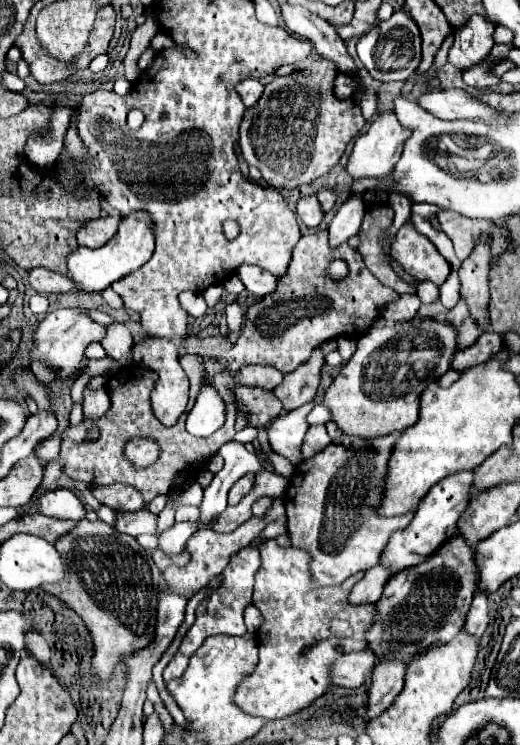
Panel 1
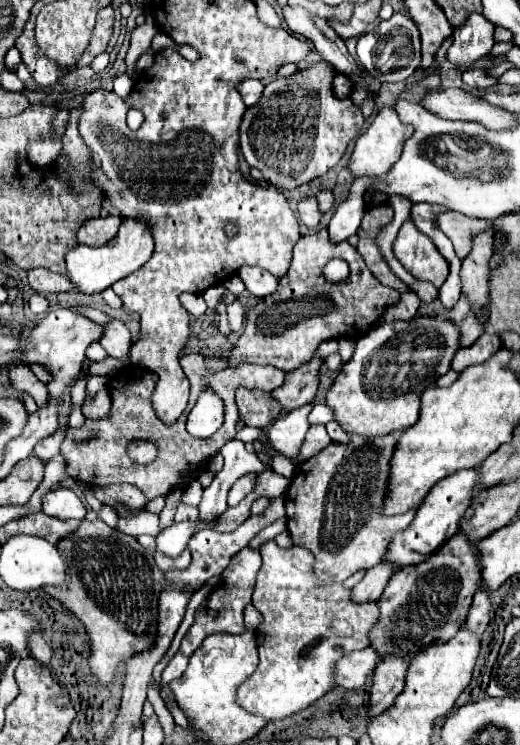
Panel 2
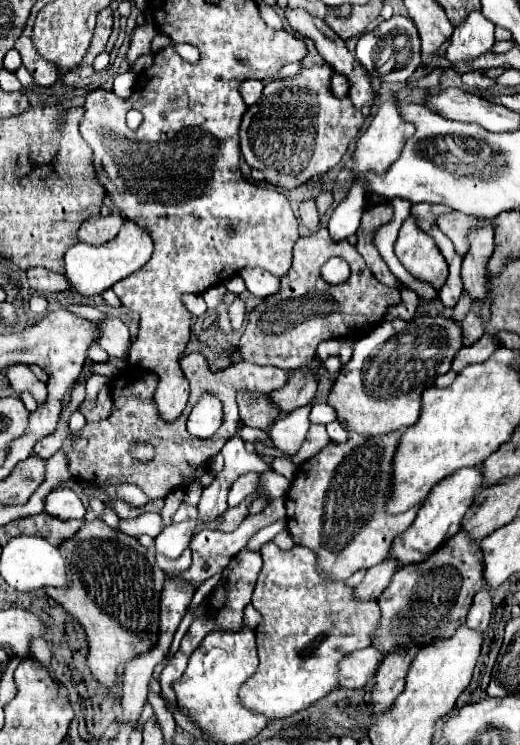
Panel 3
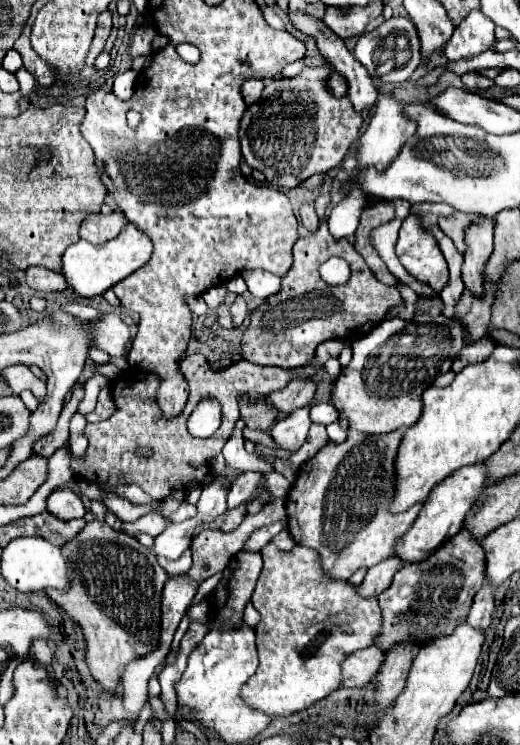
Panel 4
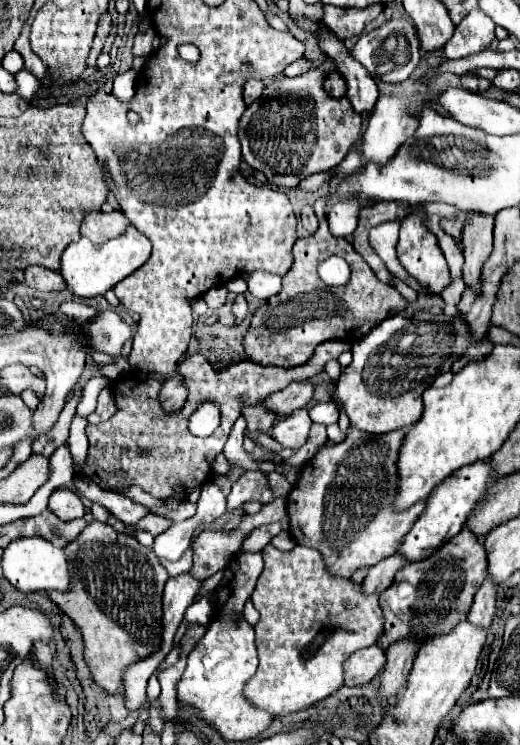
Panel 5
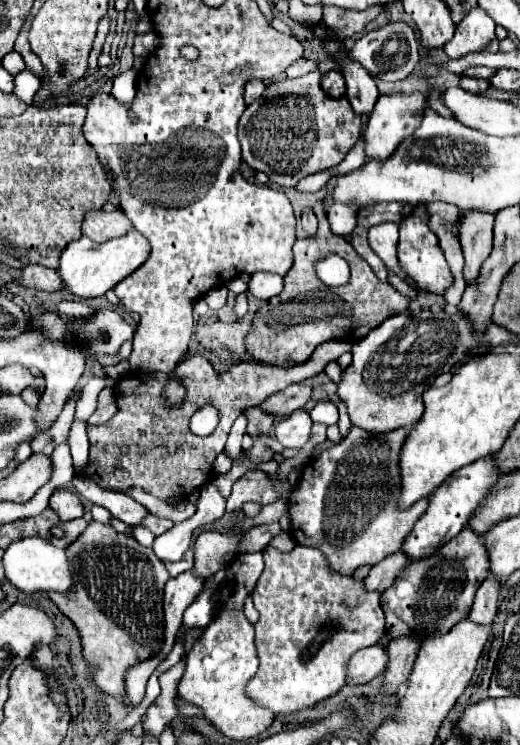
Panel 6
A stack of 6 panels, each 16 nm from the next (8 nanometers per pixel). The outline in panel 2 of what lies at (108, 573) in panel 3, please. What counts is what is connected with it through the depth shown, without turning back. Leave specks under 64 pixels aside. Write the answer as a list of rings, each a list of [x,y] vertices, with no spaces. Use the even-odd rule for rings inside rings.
[[[82,520],[80,528],[58,544],[66,562],[66,582],[58,588],[44,588],[86,628],[90,638],[90,670],[102,684],[112,684],[116,668],[136,652],[146,652],[156,644],[158,598],[164,572],[154,562],[154,550],[140,546],[128,534],[110,528],[102,520]]]

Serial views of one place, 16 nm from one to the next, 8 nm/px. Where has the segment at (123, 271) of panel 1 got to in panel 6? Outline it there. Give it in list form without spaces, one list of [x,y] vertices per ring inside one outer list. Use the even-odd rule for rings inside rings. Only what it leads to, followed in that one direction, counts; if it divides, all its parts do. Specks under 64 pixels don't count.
[[[130,230],[126,236],[112,238],[108,242],[96,244],[88,240],[86,236],[80,236],[78,240],[72,240],[60,256],[58,274],[64,282],[64,286],[78,298],[96,298],[112,290],[120,280],[124,280],[128,274],[132,274],[144,260],[148,258],[148,240],[136,230]]]

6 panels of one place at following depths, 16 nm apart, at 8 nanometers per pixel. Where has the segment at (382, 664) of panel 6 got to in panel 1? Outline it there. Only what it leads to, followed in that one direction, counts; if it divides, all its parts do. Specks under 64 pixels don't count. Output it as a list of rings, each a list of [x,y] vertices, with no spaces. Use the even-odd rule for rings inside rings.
[[[370,648],[360,650],[360,652],[344,654],[336,662],[336,668],[332,670],[336,686],[342,686],[342,688],[364,686],[364,680],[372,674],[376,662],[378,662],[378,656]]]

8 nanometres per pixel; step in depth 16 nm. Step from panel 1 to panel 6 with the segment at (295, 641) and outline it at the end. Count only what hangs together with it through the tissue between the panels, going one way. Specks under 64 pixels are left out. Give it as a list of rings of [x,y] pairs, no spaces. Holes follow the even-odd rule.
[[[266,546],[264,562],[266,568],[252,592],[254,606],[260,612],[260,620],[254,624],[260,668],[246,686],[246,692],[274,714],[288,714],[310,708],[340,692],[346,686],[348,660],[358,650],[368,648],[386,636],[386,618],[380,604],[380,592],[368,592],[362,580],[332,572],[318,548],[296,546],[292,552],[284,554]]]

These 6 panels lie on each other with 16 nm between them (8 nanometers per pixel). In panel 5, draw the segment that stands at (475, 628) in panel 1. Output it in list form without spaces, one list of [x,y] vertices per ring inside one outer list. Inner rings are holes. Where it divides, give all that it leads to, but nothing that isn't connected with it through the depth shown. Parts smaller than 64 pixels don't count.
[[[486,578],[480,590],[476,592],[476,600],[472,604],[472,612],[468,614],[468,620],[476,626],[490,626],[496,612],[496,596],[498,584],[494,584],[492,578]]]

